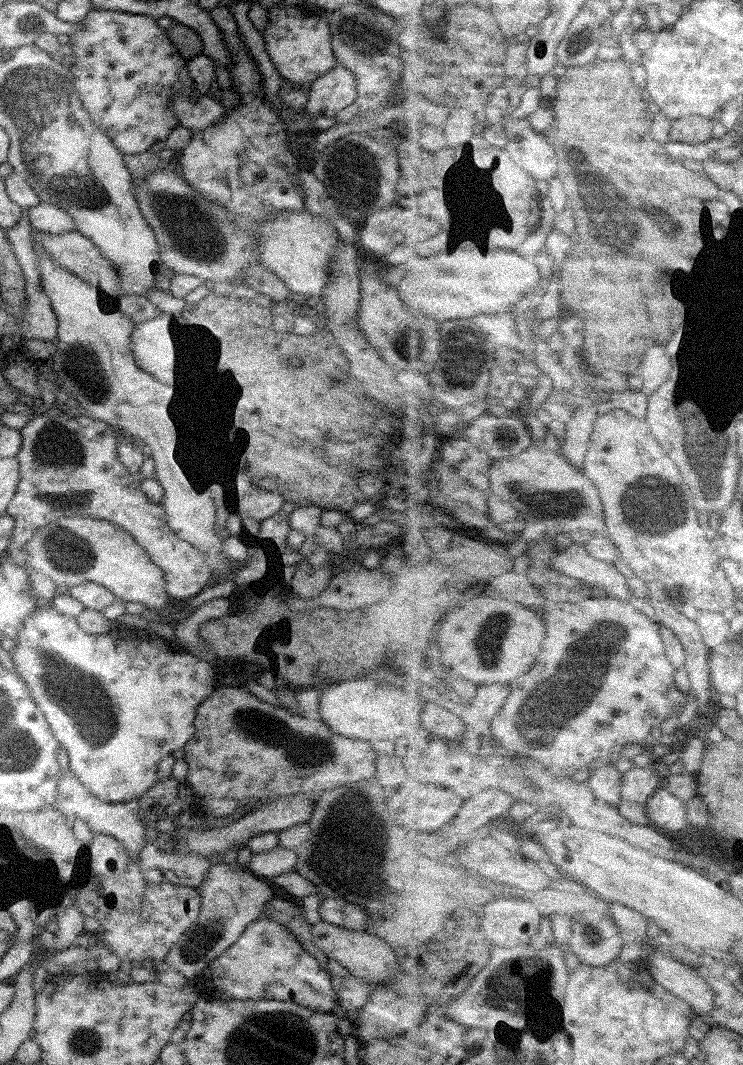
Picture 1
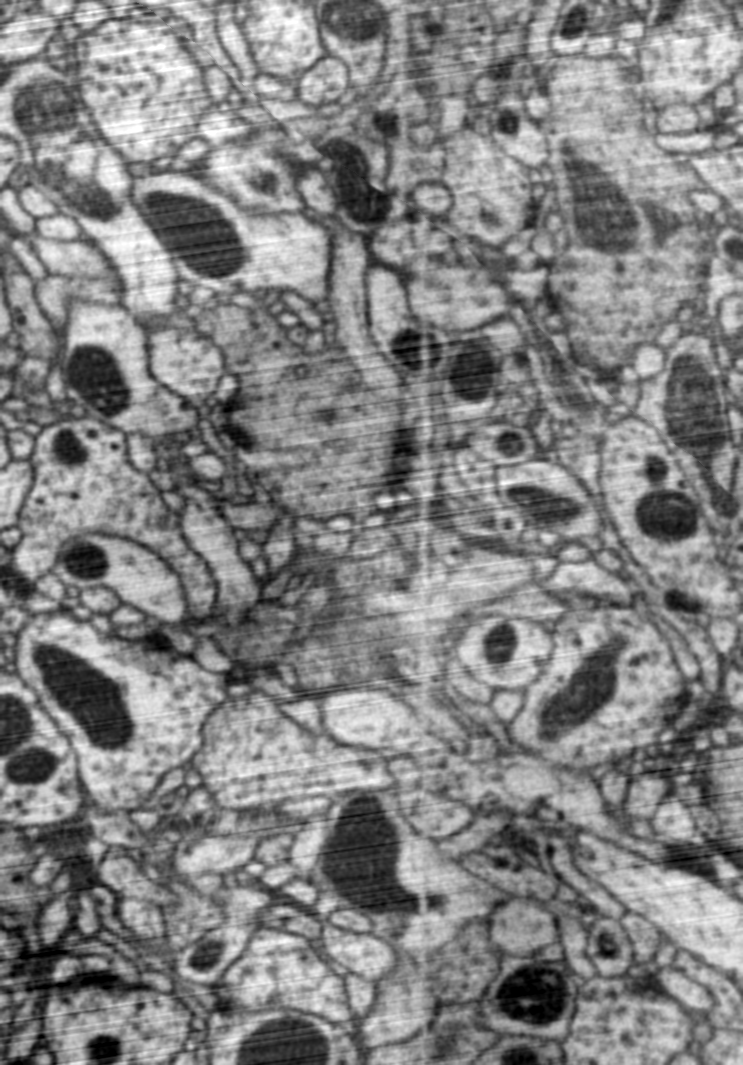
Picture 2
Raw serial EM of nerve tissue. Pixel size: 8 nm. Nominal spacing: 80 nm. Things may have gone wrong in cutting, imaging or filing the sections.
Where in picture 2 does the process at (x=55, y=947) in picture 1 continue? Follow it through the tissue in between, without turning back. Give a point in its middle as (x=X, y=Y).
(x=86, y=922)

